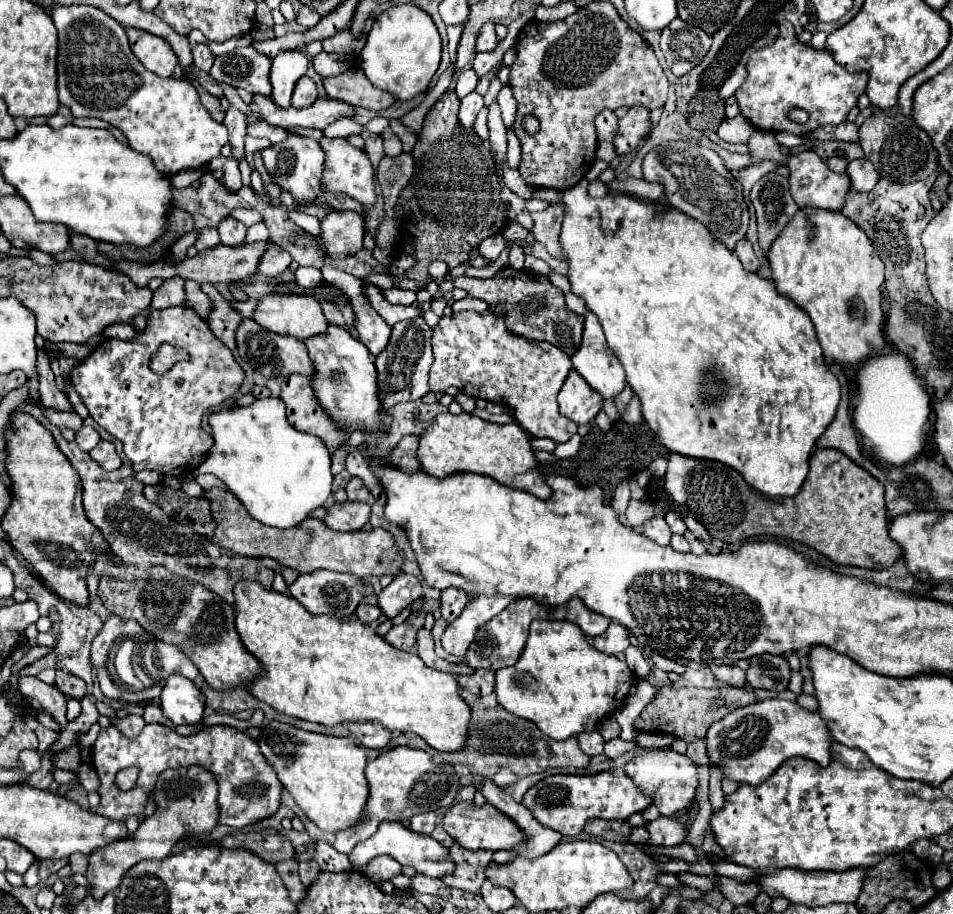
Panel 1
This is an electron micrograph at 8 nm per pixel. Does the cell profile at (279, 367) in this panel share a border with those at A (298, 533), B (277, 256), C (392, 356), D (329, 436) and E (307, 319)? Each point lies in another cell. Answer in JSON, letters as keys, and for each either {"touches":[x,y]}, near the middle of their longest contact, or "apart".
{"A":"apart","B":"apart","C":"apart","D":{"touches":[298,374]},"E":{"touches":[275,332]}}

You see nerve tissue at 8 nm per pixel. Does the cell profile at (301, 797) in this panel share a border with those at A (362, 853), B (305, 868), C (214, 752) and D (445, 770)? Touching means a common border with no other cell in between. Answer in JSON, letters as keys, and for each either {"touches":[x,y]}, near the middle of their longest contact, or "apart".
{"A":"apart","B":"apart","C":{"touches":[270,764]},"D":{"touches":[366,801]}}

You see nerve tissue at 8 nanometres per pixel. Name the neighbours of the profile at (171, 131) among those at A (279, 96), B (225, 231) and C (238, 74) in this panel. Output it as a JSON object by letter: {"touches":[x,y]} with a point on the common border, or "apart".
{"A":"apart","B":"apart","C":"apart"}

